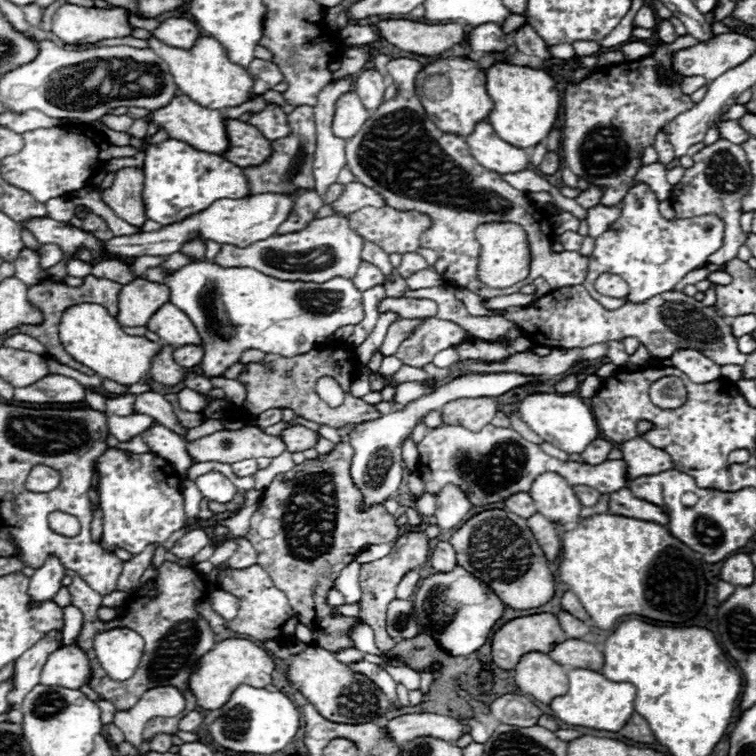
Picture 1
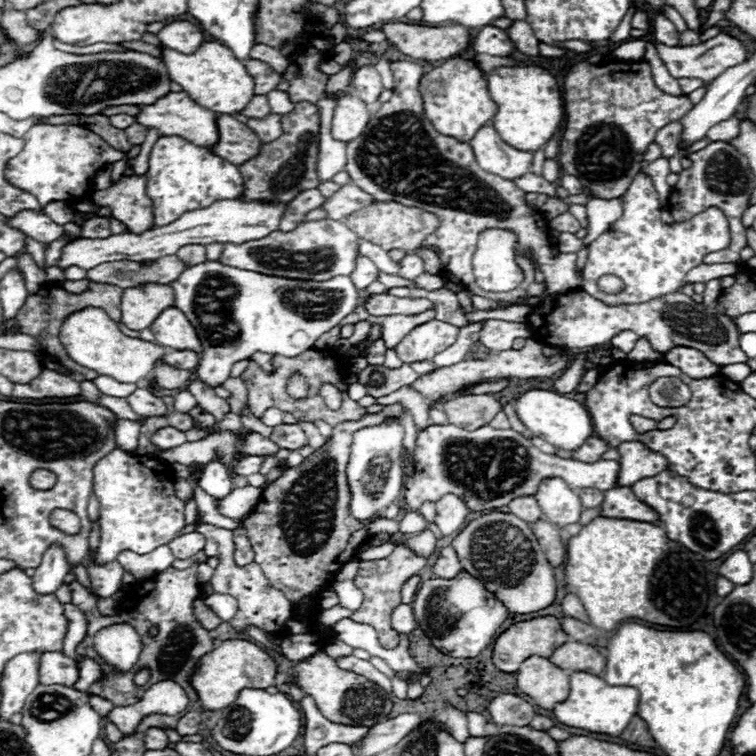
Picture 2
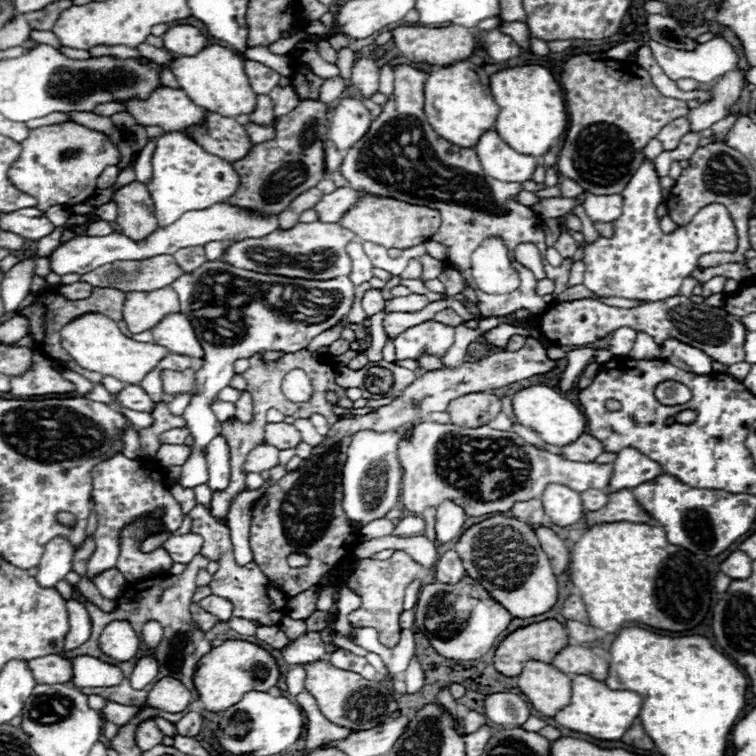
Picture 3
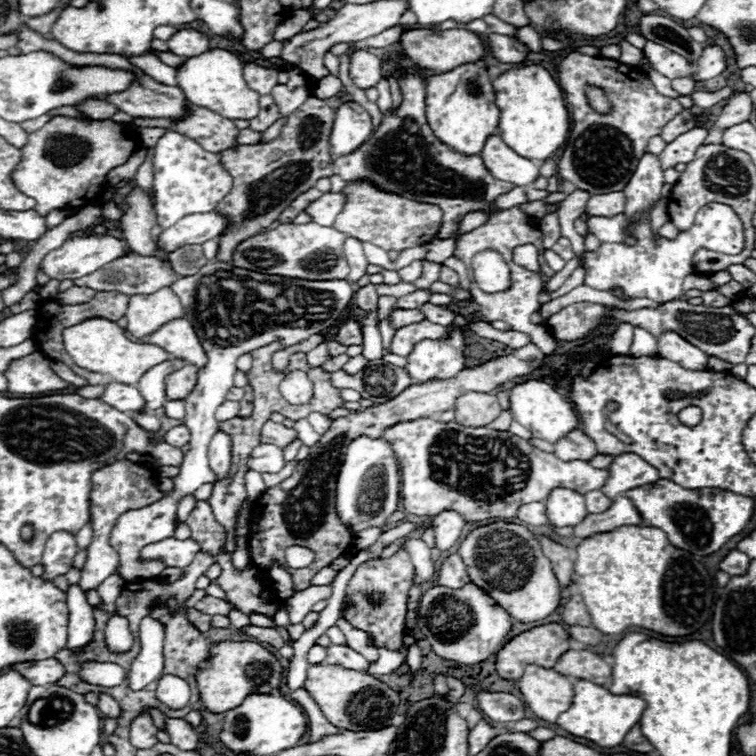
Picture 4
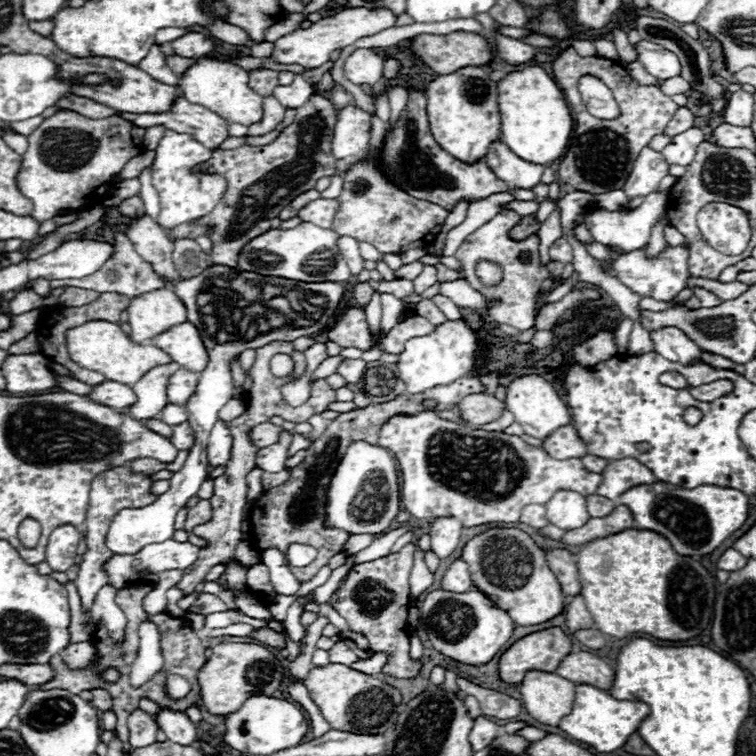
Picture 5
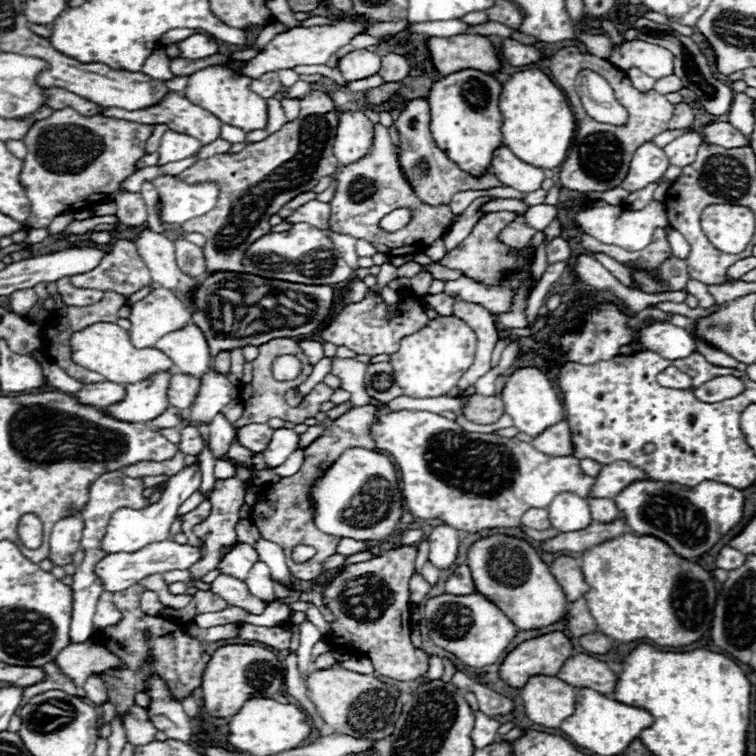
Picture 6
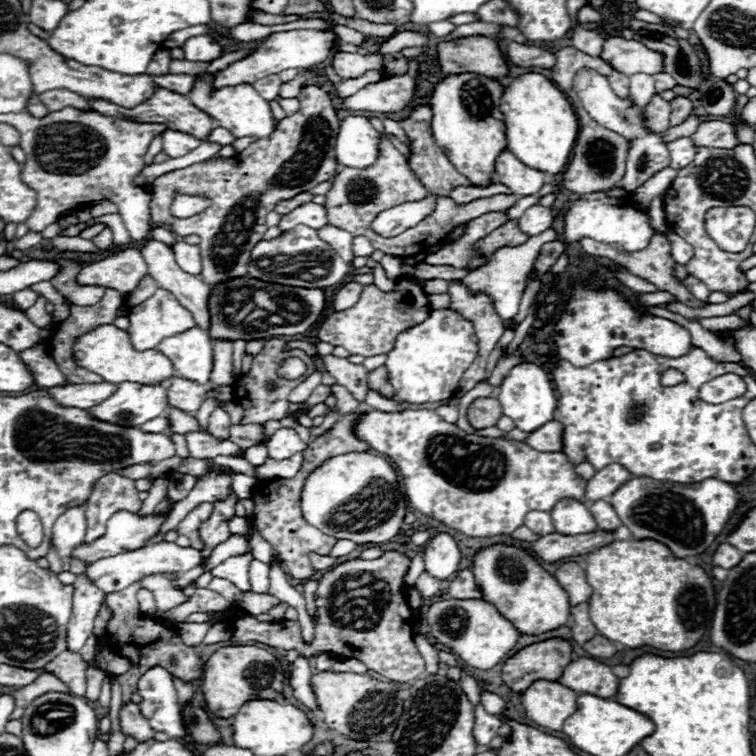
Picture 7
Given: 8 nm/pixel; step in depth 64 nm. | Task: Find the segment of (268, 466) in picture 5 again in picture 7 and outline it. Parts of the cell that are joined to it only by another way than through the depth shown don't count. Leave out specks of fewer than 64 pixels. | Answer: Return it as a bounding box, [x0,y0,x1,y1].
[266,428,306,460]

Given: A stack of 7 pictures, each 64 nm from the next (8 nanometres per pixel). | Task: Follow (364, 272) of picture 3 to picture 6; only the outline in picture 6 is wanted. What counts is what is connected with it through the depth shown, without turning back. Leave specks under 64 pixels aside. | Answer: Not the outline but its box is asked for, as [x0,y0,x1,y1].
[328,232,358,270]

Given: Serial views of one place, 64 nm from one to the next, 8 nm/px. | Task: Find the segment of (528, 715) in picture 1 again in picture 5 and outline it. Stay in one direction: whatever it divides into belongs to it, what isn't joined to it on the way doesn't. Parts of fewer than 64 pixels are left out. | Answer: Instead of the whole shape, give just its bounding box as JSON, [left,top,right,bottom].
[458,678,522,720]

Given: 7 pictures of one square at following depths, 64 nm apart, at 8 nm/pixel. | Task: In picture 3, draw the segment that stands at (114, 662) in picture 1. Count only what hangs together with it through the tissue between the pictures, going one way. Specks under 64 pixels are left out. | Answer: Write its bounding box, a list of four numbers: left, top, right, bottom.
[100,621,140,662]

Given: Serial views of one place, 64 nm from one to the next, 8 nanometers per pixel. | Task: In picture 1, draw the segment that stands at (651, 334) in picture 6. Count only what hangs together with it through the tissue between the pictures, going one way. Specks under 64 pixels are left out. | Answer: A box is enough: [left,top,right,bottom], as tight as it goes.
[670,350,722,384]

